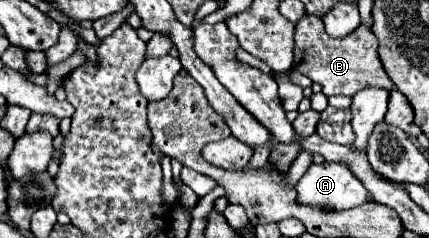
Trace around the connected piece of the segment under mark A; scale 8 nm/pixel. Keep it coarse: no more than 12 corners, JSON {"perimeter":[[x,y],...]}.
{"perimeter":[[311,165],[297,183],[299,205],[341,211],[367,189],[347,165]]}

